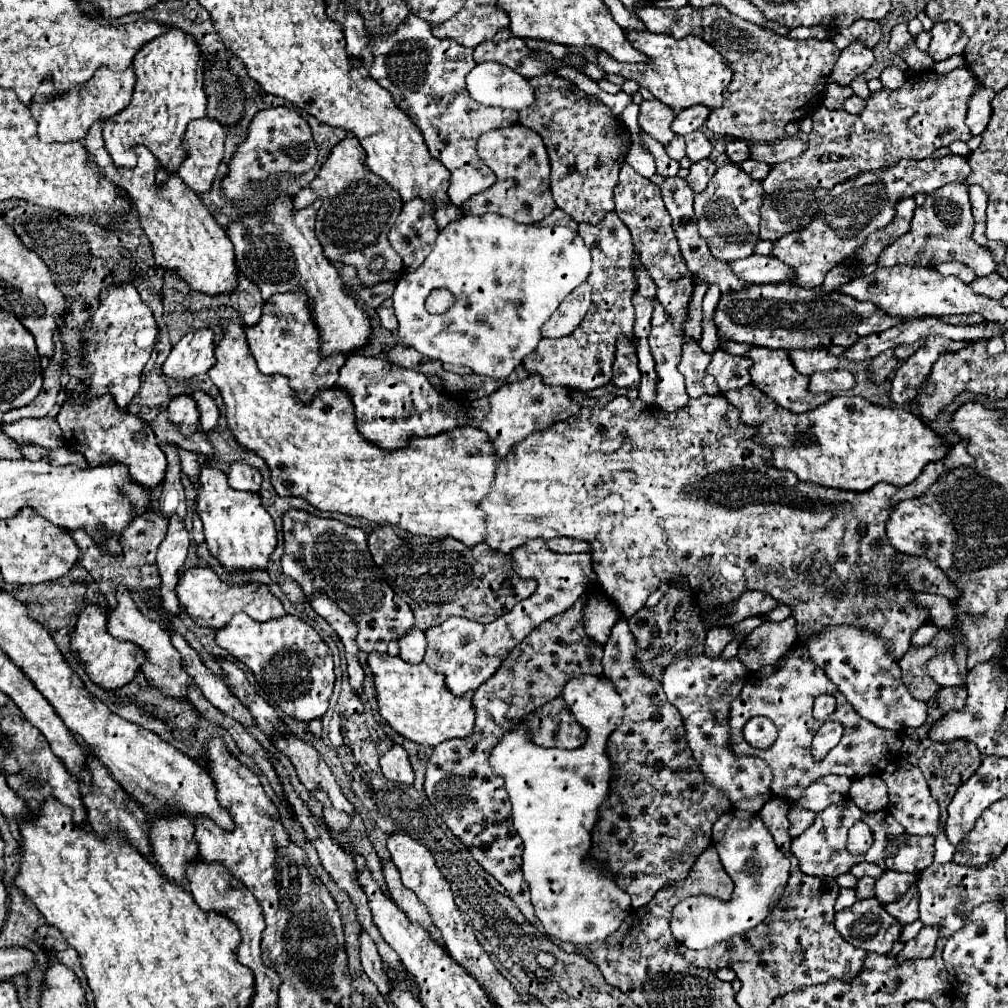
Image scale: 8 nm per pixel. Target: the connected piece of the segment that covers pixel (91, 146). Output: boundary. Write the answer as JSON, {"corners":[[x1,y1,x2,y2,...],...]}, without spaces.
{"corners":[[95,123,89,129,89,135,85,137,85,147,93,159,101,167,101,171,107,175,109,181,113,181,117,187,125,189,139,213,139,223,145,231,145,235,151,241,155,263,163,269,177,271,177,275,193,289,205,295,223,295,233,293,237,287,237,267,235,267,235,249,229,241,227,233,219,223,213,219,211,211,203,205,199,195,195,191,189,191,189,187,181,181,179,175,171,175,163,187,157,187,155,173,157,173,157,159,147,147,135,147,139,163,135,169,117,169,113,167,111,157,107,155,103,135,101,135,101,123]]}

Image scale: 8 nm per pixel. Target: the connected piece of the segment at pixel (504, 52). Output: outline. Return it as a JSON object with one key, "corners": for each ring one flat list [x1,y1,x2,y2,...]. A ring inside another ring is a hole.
{"corners":[[511,37,509,41,503,41,503,39,485,41,475,49,475,63,497,61,527,79,553,71,553,69,545,67,545,63,541,63,541,59,531,57,531,53,533,51,529,51,525,47,523,39,517,39,517,37]]}

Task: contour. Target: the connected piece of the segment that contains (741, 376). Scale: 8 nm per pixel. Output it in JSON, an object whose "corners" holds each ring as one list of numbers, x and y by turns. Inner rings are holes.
{"corners":[[717,349,711,355,711,363,707,367,707,373,715,377,717,385,725,393,729,389,741,389,751,383,749,367,751,367,751,359,735,357,735,355,725,353,723,349]]}

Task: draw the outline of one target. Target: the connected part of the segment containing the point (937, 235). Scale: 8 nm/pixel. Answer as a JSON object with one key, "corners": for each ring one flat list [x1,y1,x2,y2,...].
{"corners":[[947,183,937,189,933,195,927,195,925,203,915,209,915,217,911,221,911,229,883,249,879,255,877,267,893,267,893,265,917,265,931,267,937,263,961,261,969,265,979,277,995,273,993,255,981,245,977,245,971,237,973,233,973,215,969,203,969,191,965,183]]}

